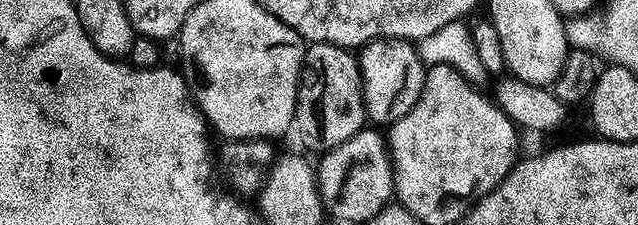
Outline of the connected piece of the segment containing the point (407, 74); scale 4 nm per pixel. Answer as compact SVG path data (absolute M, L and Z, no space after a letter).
M379 40L367 43L356 54L356 74L360 79L362 107L366 109L367 119L375 127L389 128L400 116L404 116L416 104L422 91L424 64L415 47L409 41Z

